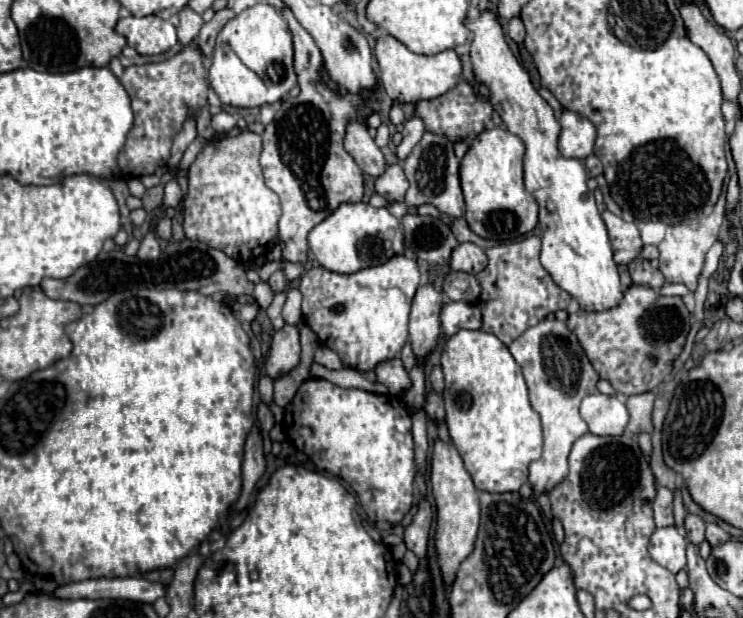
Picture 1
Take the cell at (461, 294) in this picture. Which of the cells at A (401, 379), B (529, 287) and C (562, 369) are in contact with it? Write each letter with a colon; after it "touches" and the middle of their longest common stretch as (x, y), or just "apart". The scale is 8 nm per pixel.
A: apart
B: touches (481, 288)
C: apart

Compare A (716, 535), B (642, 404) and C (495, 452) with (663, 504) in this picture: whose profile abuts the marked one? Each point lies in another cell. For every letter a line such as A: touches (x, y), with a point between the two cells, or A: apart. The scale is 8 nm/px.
A: apart
B: apart
C: apart

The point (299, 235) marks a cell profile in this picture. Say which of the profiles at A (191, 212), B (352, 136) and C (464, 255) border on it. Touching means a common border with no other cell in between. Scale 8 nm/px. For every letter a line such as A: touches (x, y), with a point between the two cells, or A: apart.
A: touches (268, 186)
B: touches (348, 152)
C: apart

